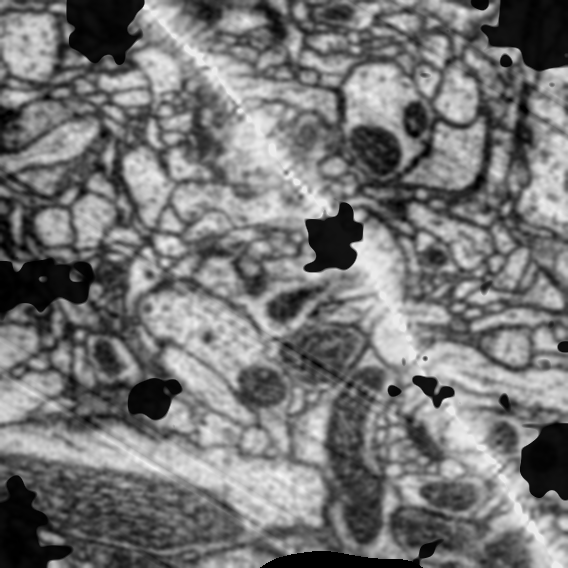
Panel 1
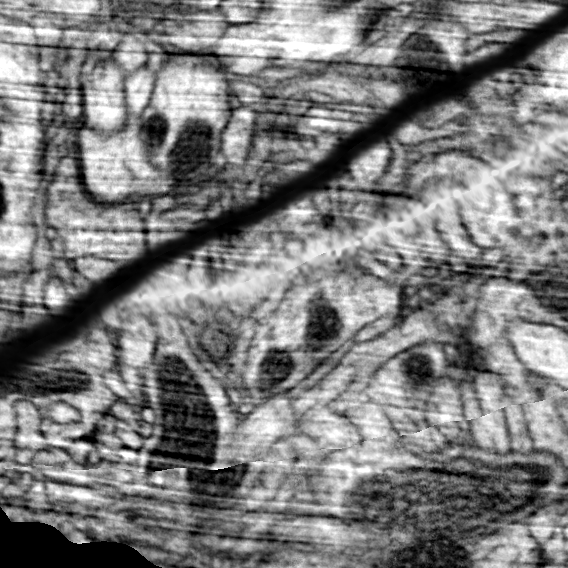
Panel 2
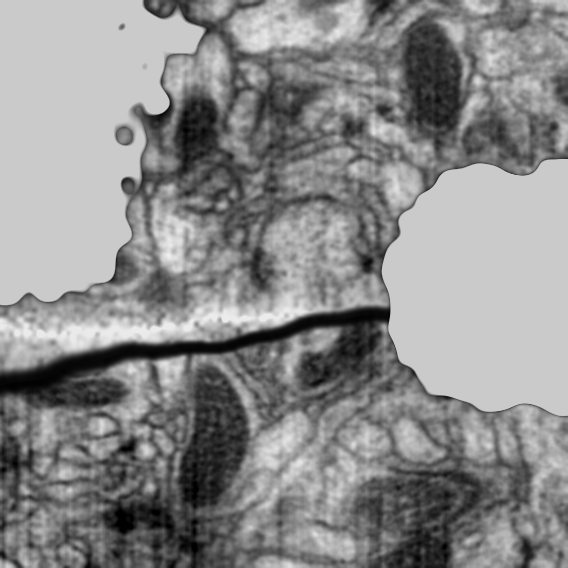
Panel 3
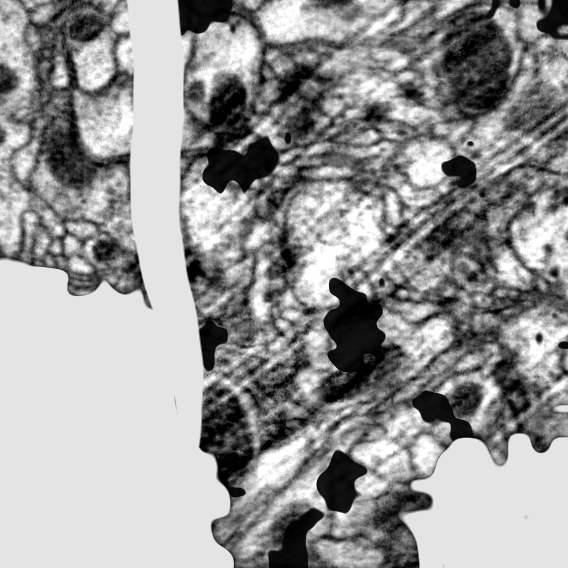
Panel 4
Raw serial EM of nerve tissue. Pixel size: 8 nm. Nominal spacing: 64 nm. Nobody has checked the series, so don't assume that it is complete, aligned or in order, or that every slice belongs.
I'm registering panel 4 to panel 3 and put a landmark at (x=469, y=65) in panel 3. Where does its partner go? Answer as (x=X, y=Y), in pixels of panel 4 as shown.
(x=521, y=49)

